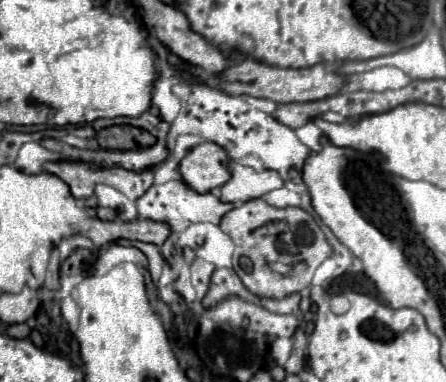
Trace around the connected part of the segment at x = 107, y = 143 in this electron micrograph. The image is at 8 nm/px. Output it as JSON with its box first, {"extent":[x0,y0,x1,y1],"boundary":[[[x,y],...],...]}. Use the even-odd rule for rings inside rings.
{"extent":[95,126,157,150],"boundary":[[[109,126],[97,132],[95,140],[103,150],[131,150],[131,148],[149,148],[157,138],[135,126]]]}

